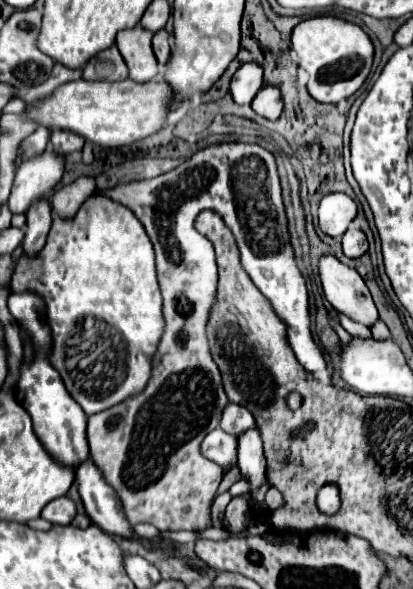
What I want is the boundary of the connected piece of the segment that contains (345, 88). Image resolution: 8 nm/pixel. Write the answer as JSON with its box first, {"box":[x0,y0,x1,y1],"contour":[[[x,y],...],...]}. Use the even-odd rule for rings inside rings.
{"box":[292,16,374,104],"contour":[[[316,16],[302,20],[292,32],[292,48],[296,50],[298,66],[308,72],[308,92],[318,102],[336,104],[352,96],[366,76],[374,60],[374,44],[358,26],[334,16]]]}

